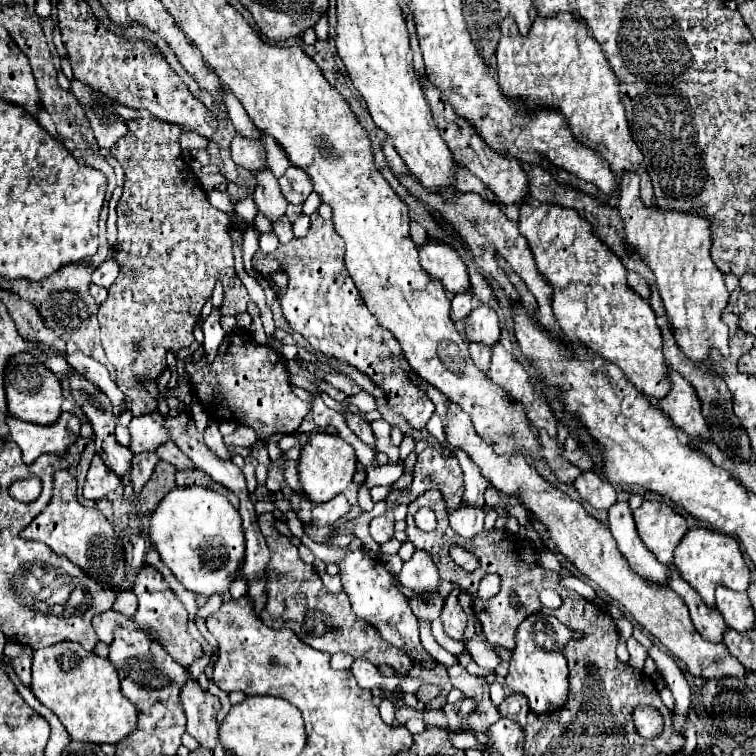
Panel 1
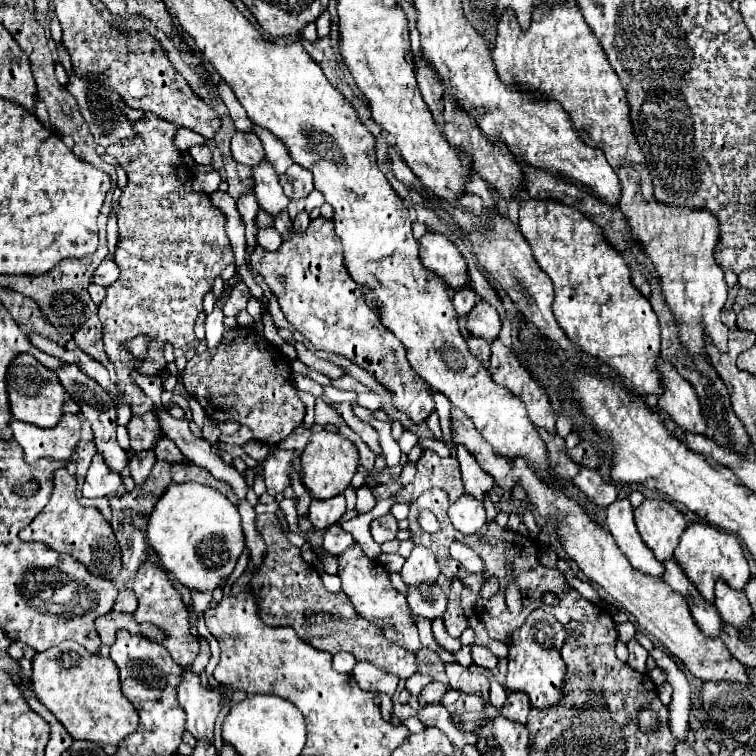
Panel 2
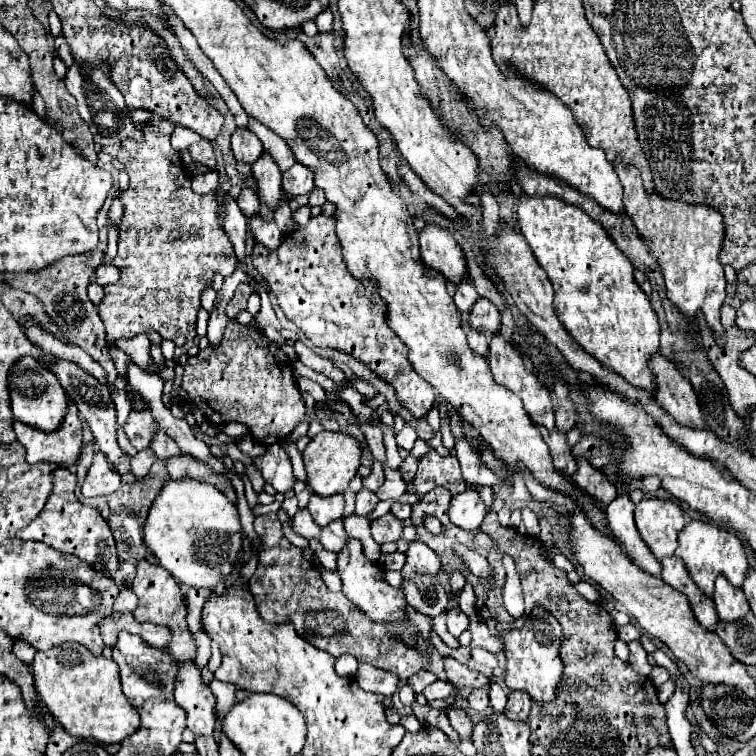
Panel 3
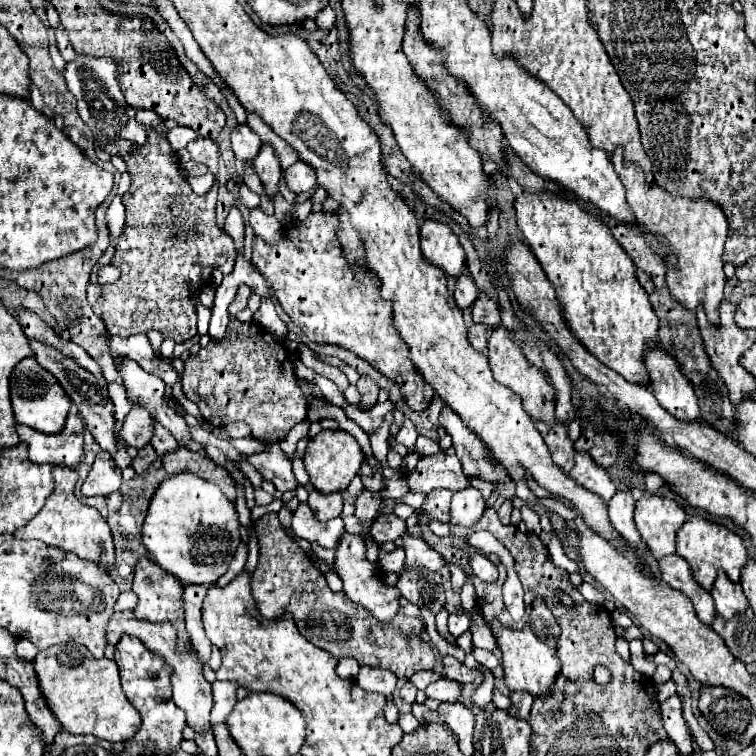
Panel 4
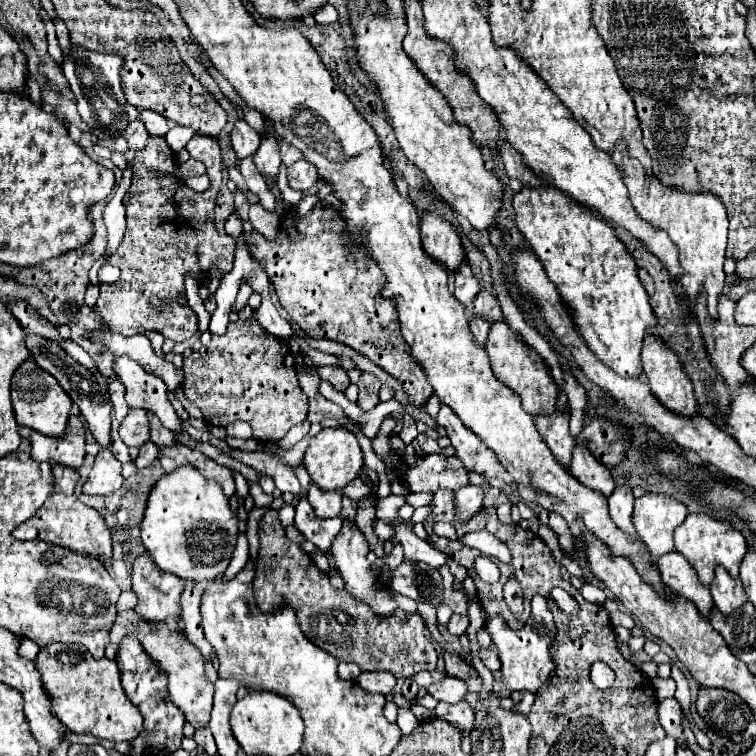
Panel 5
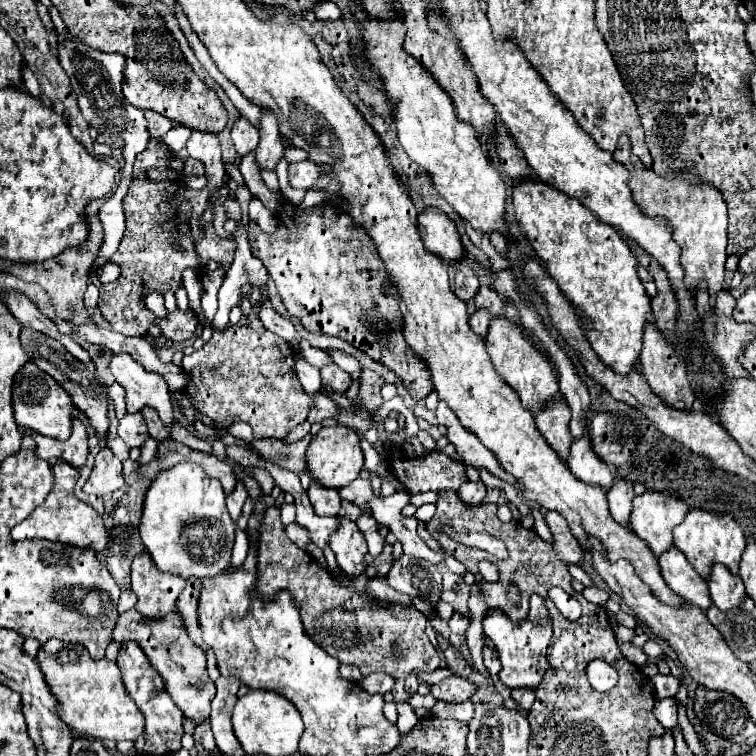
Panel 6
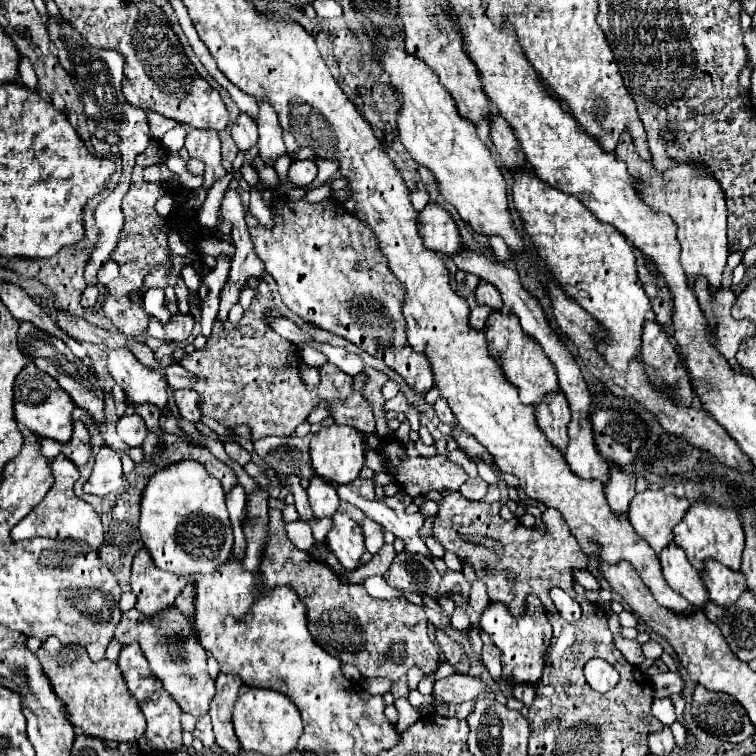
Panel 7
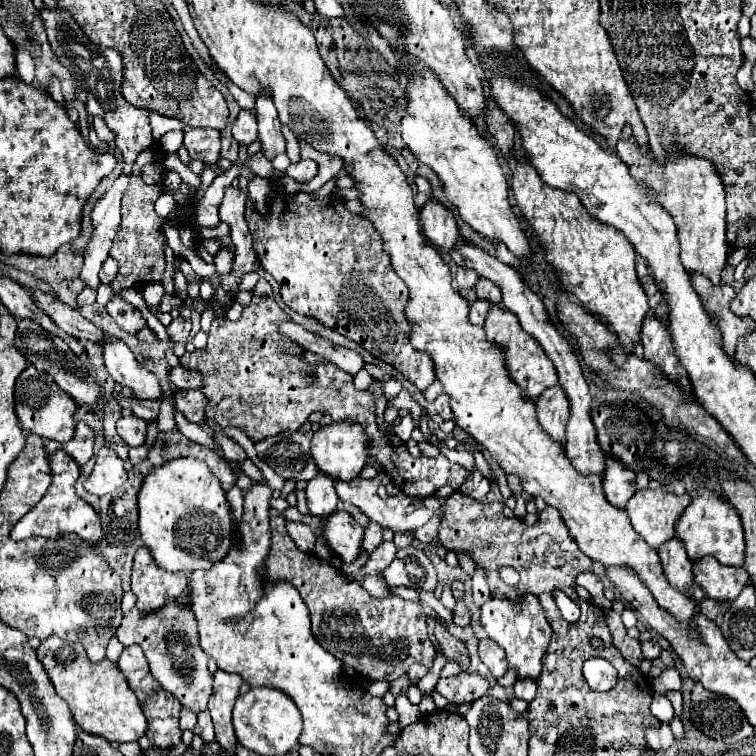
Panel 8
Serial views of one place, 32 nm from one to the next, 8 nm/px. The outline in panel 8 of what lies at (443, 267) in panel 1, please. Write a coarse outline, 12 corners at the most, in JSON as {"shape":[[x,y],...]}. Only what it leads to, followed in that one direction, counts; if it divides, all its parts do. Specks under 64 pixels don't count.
{"shape":[[436,198],[420,208],[428,242],[452,250],[460,238],[452,212]]}

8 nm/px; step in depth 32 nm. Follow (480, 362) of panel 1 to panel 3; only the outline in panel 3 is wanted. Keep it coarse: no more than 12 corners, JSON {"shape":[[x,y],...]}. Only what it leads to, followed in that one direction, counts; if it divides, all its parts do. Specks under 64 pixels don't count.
{"shape":[[468,328],[466,338],[474,352],[488,354],[488,336]]}

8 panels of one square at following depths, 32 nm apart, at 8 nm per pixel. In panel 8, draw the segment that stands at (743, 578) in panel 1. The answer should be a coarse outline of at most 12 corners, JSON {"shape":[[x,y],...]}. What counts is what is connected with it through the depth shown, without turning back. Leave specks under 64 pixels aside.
{"shape":[[700,488],[676,520],[690,560],[742,566],[742,520]]}

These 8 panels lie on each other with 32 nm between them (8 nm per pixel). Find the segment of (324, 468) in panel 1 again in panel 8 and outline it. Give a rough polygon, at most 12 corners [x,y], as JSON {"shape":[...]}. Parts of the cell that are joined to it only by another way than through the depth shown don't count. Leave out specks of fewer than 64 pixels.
{"shape":[[356,422],[312,436],[312,458],[330,478],[352,480],[368,464],[368,436]]}

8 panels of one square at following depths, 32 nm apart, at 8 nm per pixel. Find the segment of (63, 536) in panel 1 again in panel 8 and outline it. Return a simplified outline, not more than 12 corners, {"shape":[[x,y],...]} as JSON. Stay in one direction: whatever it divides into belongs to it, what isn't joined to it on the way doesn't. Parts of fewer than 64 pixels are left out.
{"shape":[[50,460],[46,496],[14,524],[12,540],[74,532],[96,544],[98,514],[74,490],[80,468]]}

